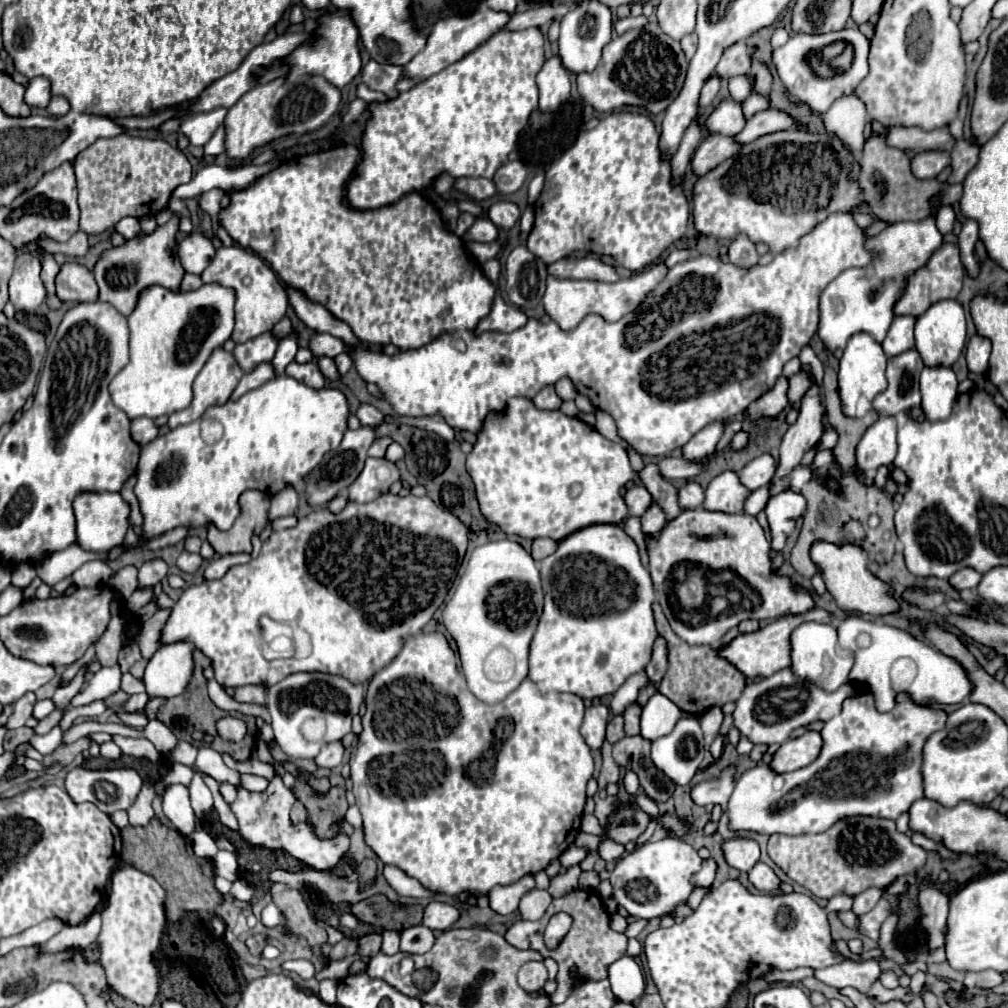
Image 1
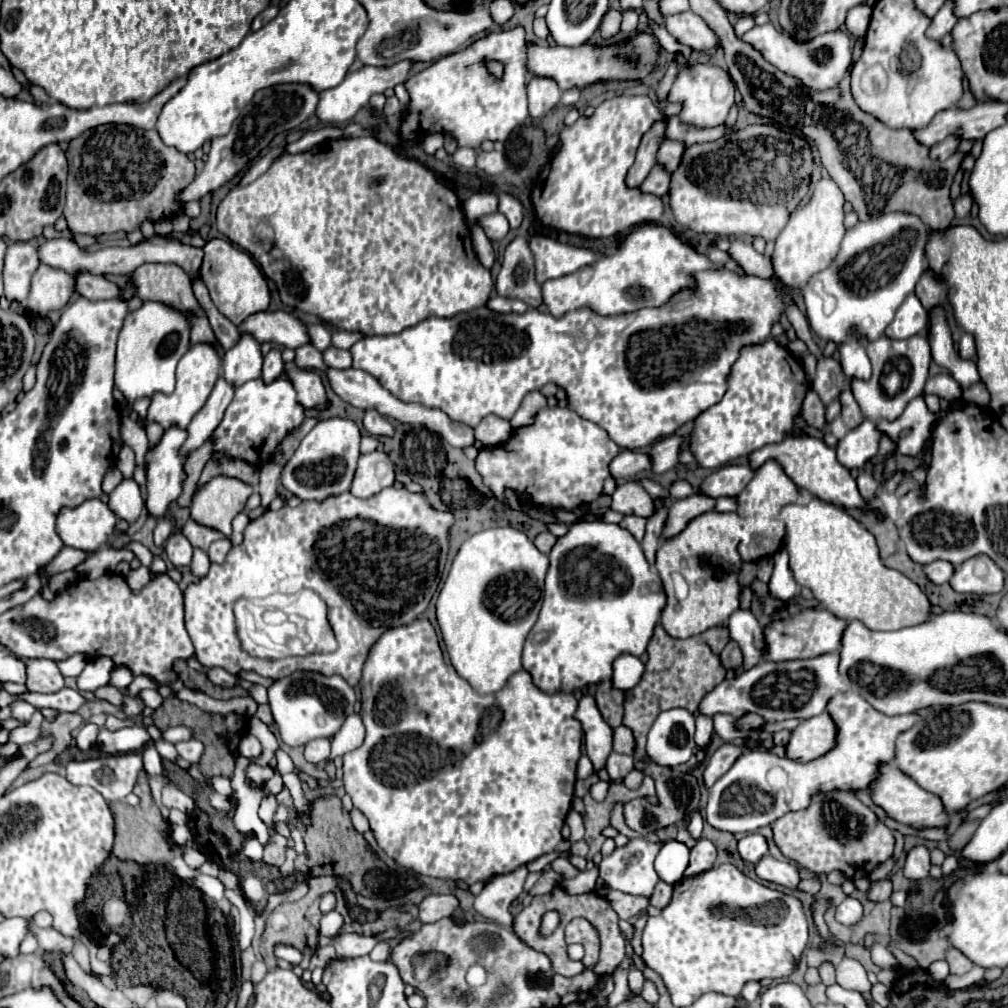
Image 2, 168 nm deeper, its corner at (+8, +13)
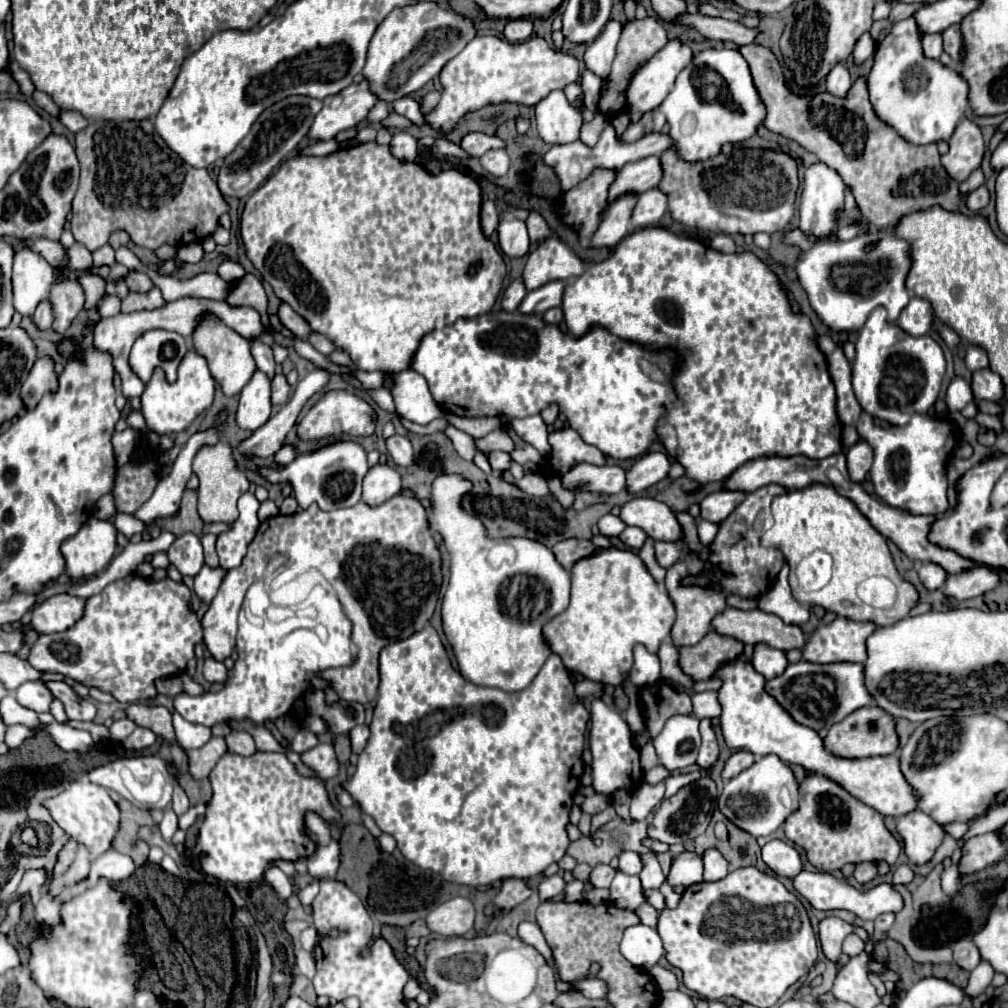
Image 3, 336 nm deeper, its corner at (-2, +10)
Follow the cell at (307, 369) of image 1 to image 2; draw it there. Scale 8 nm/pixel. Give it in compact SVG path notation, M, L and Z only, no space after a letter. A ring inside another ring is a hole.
M287 363L285 371L291 377L291 383L297 393L297 401L305 409L315 409L315 411L325 411L329 407L329 399L323 387L321 377L315 371L305 371L299 369L295 363Z

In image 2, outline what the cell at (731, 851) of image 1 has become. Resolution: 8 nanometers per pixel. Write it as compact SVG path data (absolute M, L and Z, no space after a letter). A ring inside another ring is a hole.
M759 833L745 835L743 839L739 839L739 855L741 855L745 861L757 863L757 861L763 859L765 855L769 855L767 839L765 839L763 835L759 835Z

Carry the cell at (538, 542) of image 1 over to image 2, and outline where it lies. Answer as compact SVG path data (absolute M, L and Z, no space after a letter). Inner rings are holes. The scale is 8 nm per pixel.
M545 531L545 533L539 533L539 535L537 535L537 539L535 539L535 547L537 547L541 553L547 555L547 553L553 549L555 541L557 541L557 537L551 535L549 531Z

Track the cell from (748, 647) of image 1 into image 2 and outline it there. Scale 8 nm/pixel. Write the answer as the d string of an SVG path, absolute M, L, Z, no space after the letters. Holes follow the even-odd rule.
M803 609L795 617L789 617L787 621L783 621L783 619L773 621L765 629L765 641L767 641L765 659L769 659L769 661L807 659L807 657L819 657L825 653L839 651L845 627L847 627L847 621L831 617L831 613L827 613L827 609Z

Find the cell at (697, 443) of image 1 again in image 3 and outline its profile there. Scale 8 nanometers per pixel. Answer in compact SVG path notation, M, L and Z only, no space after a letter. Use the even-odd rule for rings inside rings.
M649 452L641 456L629 470L627 470L627 490L631 494L637 494L659 480L667 478L671 470L669 456L665 452Z

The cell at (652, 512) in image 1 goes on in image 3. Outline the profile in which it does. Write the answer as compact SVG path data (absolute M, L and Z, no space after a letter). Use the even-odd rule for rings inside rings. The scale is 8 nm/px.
M627 526L623 532L621 532L621 542L631 548L631 550L639 550L641 544L645 542L645 532L641 532L641 528L633 528L633 526Z

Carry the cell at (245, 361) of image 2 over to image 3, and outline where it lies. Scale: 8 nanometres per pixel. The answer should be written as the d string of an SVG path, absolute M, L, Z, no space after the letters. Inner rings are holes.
M253 372L251 380L239 394L237 424L245 430L257 430L271 414L271 380L265 372Z

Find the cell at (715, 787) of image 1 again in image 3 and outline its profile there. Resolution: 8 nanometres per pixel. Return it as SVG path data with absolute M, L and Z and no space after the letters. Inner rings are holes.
M737 750L737 752L733 752L731 756L729 756L729 760L725 762L725 768L723 768L723 780L731 780L733 776L737 776L741 770L745 770L745 768L749 768L753 762L755 762L757 758L751 754L751 752L747 752L747 750Z

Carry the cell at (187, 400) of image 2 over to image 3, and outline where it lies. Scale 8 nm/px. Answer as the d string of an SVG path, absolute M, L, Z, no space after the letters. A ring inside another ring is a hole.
M189 350L185 354L181 366L179 366L175 384L169 384L163 378L161 370L157 370L153 374L153 380L145 386L145 392L143 392L143 398L141 398L145 422L157 434L173 434L173 432L177 434L177 432L183 432L183 430L187 430L193 424L193 420L197 416L201 416L205 410L211 408L213 398L215 398L215 390L217 390L217 382L213 378L213 374L209 372L207 360L201 354L197 354L195 350Z

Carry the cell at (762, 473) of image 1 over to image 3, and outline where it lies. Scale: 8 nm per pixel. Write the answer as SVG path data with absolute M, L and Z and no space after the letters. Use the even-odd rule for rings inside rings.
M715 490L701 500L701 518L719 524L745 500L745 496L747 492L741 490Z

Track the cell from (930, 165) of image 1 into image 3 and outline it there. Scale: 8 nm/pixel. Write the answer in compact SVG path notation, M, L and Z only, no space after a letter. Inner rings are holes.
M961 118L949 138L949 152L941 156L941 164L953 180L963 182L975 168L981 166L983 154L985 142L979 126L969 118Z

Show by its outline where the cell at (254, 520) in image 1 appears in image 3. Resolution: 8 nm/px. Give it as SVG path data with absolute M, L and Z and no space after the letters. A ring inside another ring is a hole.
M219 442L215 446L205 446L197 452L193 460L193 472L199 476L199 516L205 524L211 522L233 522L237 520L237 500L241 492L247 492L251 482L247 480L243 470L235 468L235 458L231 454L231 446L225 442Z

